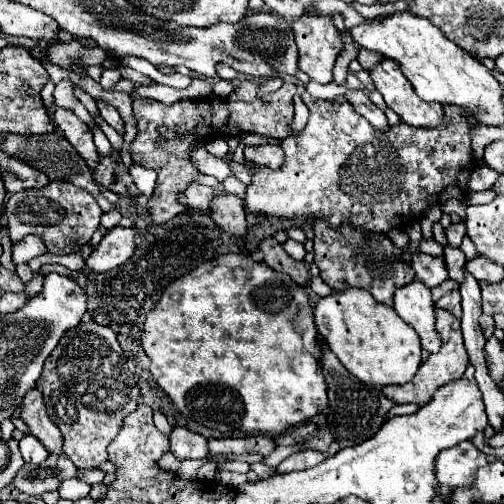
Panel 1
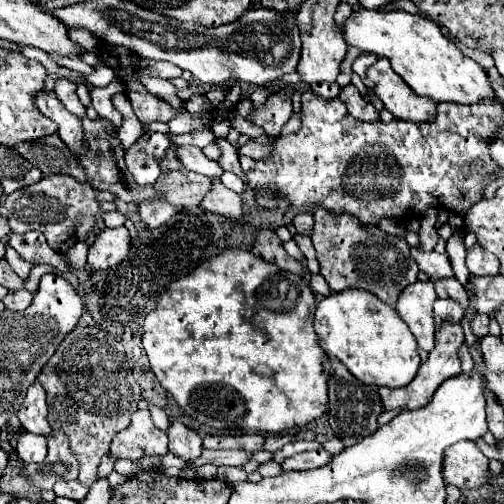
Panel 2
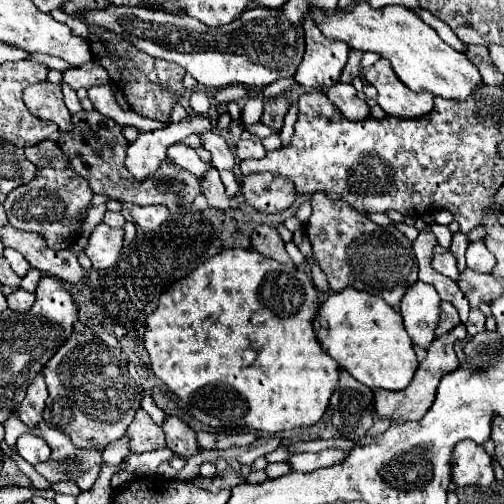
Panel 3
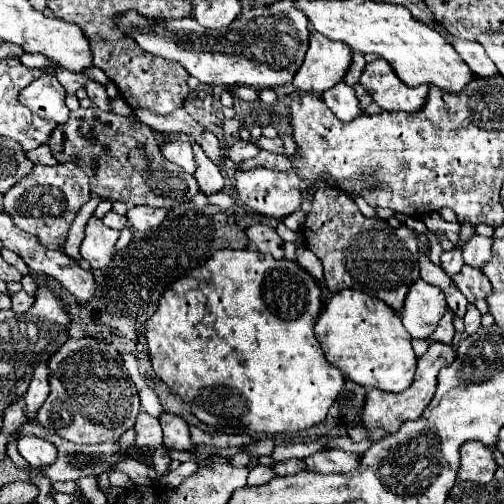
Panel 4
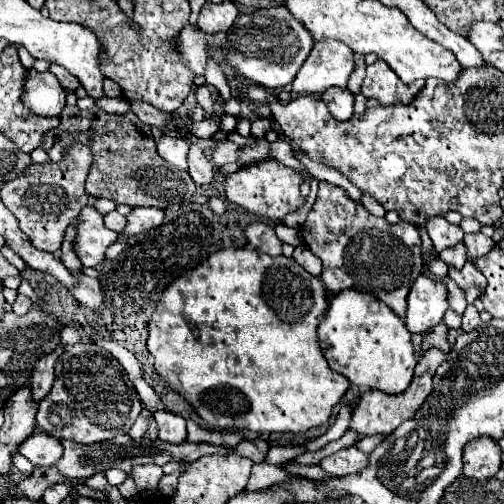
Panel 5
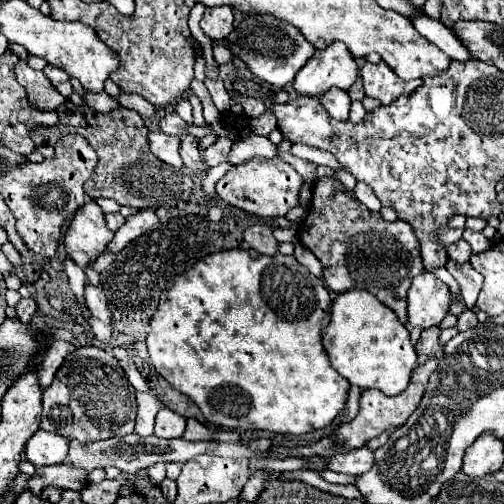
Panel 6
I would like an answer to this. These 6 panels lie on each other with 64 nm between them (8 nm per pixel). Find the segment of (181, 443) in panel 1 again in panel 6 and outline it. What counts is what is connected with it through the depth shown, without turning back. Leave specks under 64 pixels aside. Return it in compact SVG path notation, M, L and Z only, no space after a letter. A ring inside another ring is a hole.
M162 408L158 414L156 414L156 428L154 428L154 434L158 438L168 438L168 440L174 440L174 438L182 438L186 430L186 420L168 410L168 408Z

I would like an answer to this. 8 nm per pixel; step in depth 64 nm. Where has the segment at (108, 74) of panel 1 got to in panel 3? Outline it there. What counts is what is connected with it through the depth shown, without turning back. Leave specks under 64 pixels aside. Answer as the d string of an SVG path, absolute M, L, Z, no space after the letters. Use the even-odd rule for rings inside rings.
M86 62L86 64L80 66L80 68L62 72L62 80L64 80L70 88L74 88L74 90L110 84L110 76L108 76L106 68L102 68L102 66L96 64L96 62Z

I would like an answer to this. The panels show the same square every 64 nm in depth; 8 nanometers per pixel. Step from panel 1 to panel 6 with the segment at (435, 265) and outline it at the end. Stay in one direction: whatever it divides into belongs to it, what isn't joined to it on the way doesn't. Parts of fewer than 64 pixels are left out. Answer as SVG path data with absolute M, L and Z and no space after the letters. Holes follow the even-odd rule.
M458 240L458 242L450 244L446 250L448 250L448 260L454 260L458 264L466 264L470 260L470 254L472 254L466 240Z

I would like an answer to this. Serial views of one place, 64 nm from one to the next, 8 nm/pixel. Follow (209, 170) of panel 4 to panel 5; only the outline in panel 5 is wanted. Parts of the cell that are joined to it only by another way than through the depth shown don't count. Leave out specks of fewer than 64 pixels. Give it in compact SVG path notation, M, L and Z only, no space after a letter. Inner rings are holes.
M192 144L190 146L190 158L188 158L188 172L192 176L192 180L198 186L214 186L216 184L216 170L214 164L204 156L204 152Z

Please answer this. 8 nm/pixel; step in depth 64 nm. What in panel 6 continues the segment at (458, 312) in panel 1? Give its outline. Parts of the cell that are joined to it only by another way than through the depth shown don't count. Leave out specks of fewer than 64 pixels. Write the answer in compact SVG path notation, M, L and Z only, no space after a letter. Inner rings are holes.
M432 326L428 330L422 330L422 338L416 344L418 352L418 362L422 364L428 358L438 358L440 356L440 326Z

